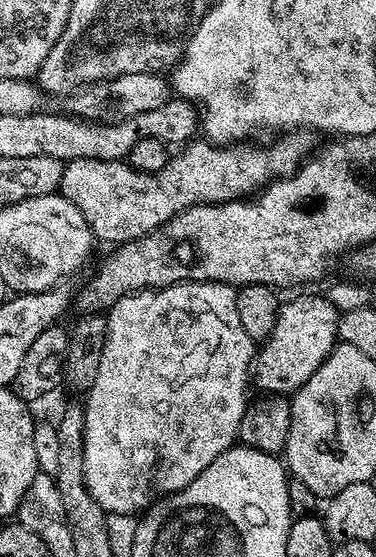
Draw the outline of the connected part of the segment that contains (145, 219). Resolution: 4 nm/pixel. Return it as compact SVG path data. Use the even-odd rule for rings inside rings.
M300 129L288 131L276 143L268 147L247 147L251 145L220 145L210 141L191 141L182 148L179 156L168 158L165 169L158 173L137 171L130 163L122 159L73 159L63 168L63 176L59 182L58 194L64 195L85 217L91 227L92 236L103 243L118 245L128 243L153 229L157 229L165 221L169 221L177 213L199 203L227 203L231 199L246 199L263 190L272 179L282 179L291 175L296 167L316 150L316 136L310 130Z

